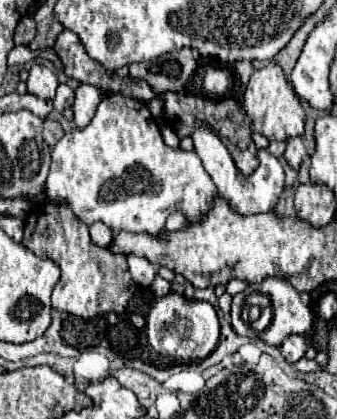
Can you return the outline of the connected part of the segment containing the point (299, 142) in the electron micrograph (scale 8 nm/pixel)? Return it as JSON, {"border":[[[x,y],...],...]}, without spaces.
{"border":[[[295,137],[295,139],[289,139],[287,141],[287,151],[285,151],[285,159],[289,165],[293,165],[295,169],[299,169],[303,157],[307,155],[305,151],[305,143],[303,143],[303,137]]]}

